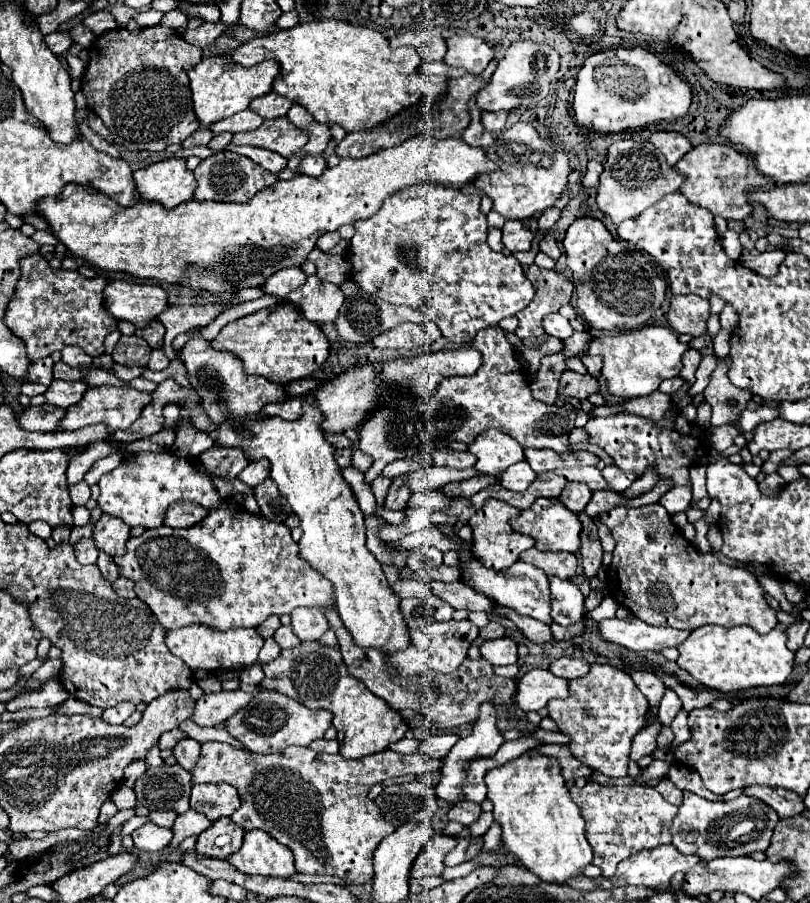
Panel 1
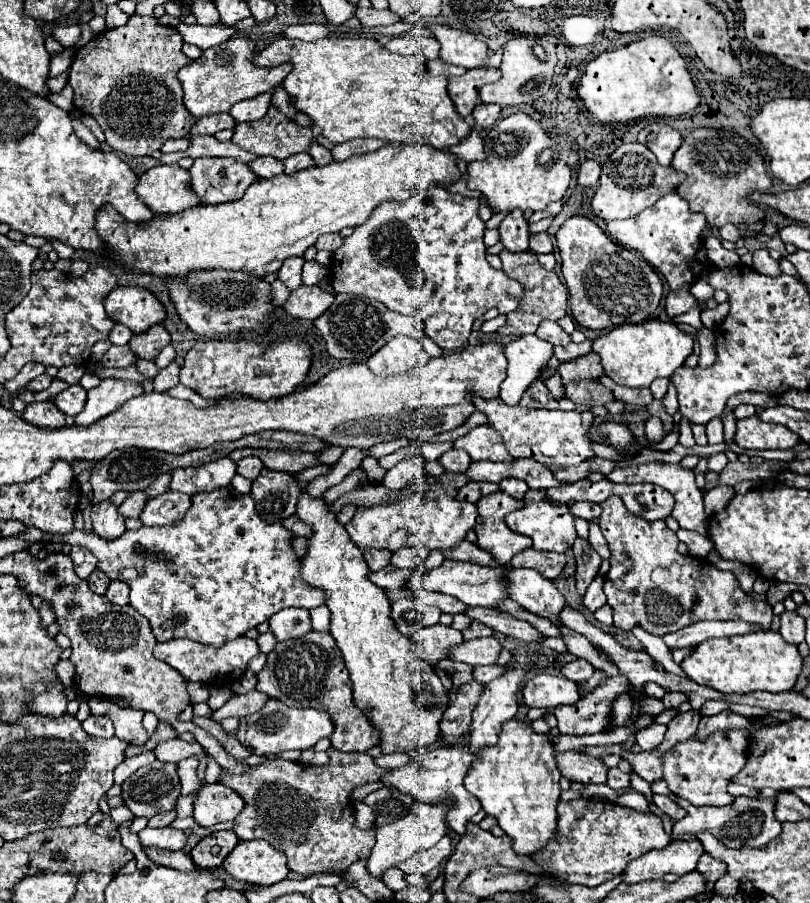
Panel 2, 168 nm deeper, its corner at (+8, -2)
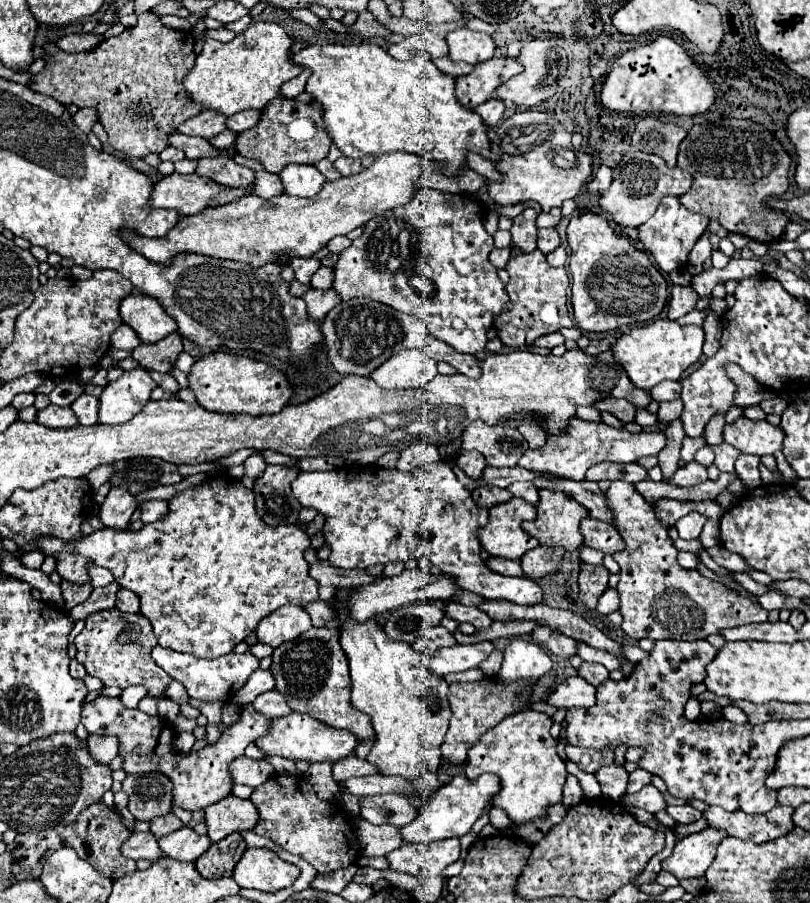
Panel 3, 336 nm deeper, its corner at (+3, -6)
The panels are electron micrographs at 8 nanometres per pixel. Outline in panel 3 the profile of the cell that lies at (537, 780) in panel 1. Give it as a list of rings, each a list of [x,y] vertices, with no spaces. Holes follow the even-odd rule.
[[[525,709],[505,717],[499,725],[489,729],[477,745],[469,749],[467,779],[477,779],[483,773],[493,773],[501,781],[499,793],[491,797],[491,805],[507,813],[513,825],[525,825],[535,819],[545,819],[551,805],[561,803],[563,783],[567,777],[565,763],[557,753],[557,741],[551,737],[551,717]]]

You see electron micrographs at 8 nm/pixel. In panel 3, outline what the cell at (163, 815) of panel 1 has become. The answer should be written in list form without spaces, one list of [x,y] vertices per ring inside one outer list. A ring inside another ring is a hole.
[[[167,813],[163,817],[157,817],[151,821],[151,833],[157,835],[157,837],[163,837],[163,835],[169,835],[171,831],[177,831],[183,827],[183,821],[177,819],[173,813]]]

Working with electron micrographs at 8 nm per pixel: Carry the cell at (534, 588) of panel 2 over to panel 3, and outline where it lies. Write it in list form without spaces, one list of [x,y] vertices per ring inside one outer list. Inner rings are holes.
[[[437,461],[425,467],[417,467],[409,473],[401,473],[397,469],[383,469],[379,465],[369,465],[369,467],[349,465],[335,471],[313,471],[313,473],[301,471],[299,477],[293,481],[293,495],[299,499],[303,507],[313,507],[327,517],[323,525],[323,533],[325,533],[325,541],[331,545],[329,563],[335,567],[365,569],[377,563],[385,565],[389,561],[427,557],[443,573],[453,575],[463,589],[483,595],[485,599],[505,599],[517,605],[545,603],[543,589],[537,581],[529,577],[507,577],[489,571],[485,567],[483,559],[479,557],[481,545],[479,545],[477,531],[487,523],[487,509],[479,507],[471,499],[471,493],[457,481],[447,461]]]

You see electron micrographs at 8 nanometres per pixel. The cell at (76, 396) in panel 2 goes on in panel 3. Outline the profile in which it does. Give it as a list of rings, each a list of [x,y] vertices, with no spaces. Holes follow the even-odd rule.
[[[83,393],[79,399],[75,399],[71,403],[71,409],[81,425],[95,425],[97,423],[97,405],[99,405],[97,397]]]

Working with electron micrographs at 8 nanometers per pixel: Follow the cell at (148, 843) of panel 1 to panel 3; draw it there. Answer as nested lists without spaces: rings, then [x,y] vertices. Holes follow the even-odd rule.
[[[181,827],[179,831],[161,837],[159,847],[165,855],[177,861],[195,861],[211,847],[211,841],[207,835],[199,837],[191,827]]]

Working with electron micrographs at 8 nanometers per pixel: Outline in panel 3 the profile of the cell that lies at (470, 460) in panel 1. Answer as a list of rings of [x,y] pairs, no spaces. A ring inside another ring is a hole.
[[[461,451],[457,457],[455,457],[455,465],[459,469],[463,469],[471,479],[479,479],[483,469],[485,469],[485,459],[481,453],[477,451]]]

